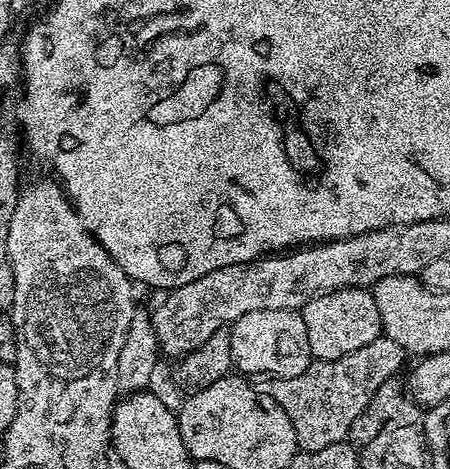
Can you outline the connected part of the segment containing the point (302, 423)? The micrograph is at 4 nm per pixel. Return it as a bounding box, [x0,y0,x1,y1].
[261,336,405,452]

